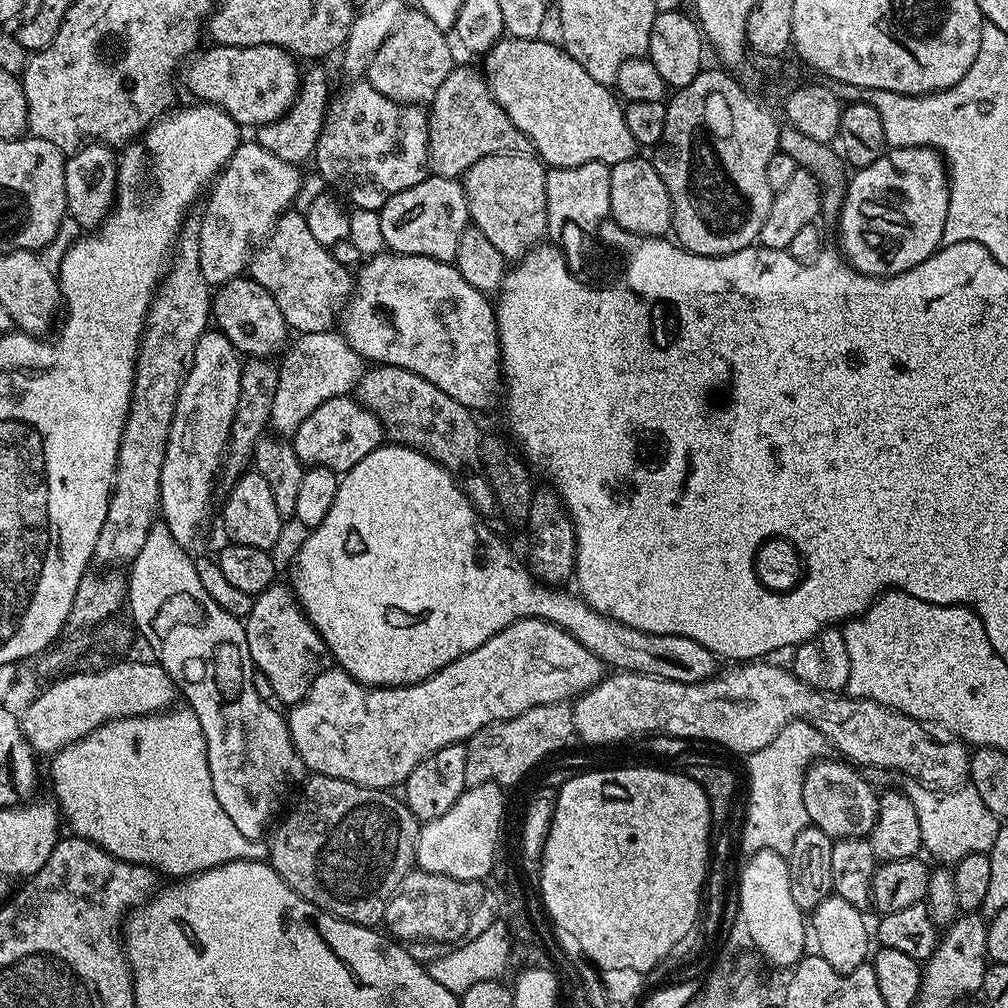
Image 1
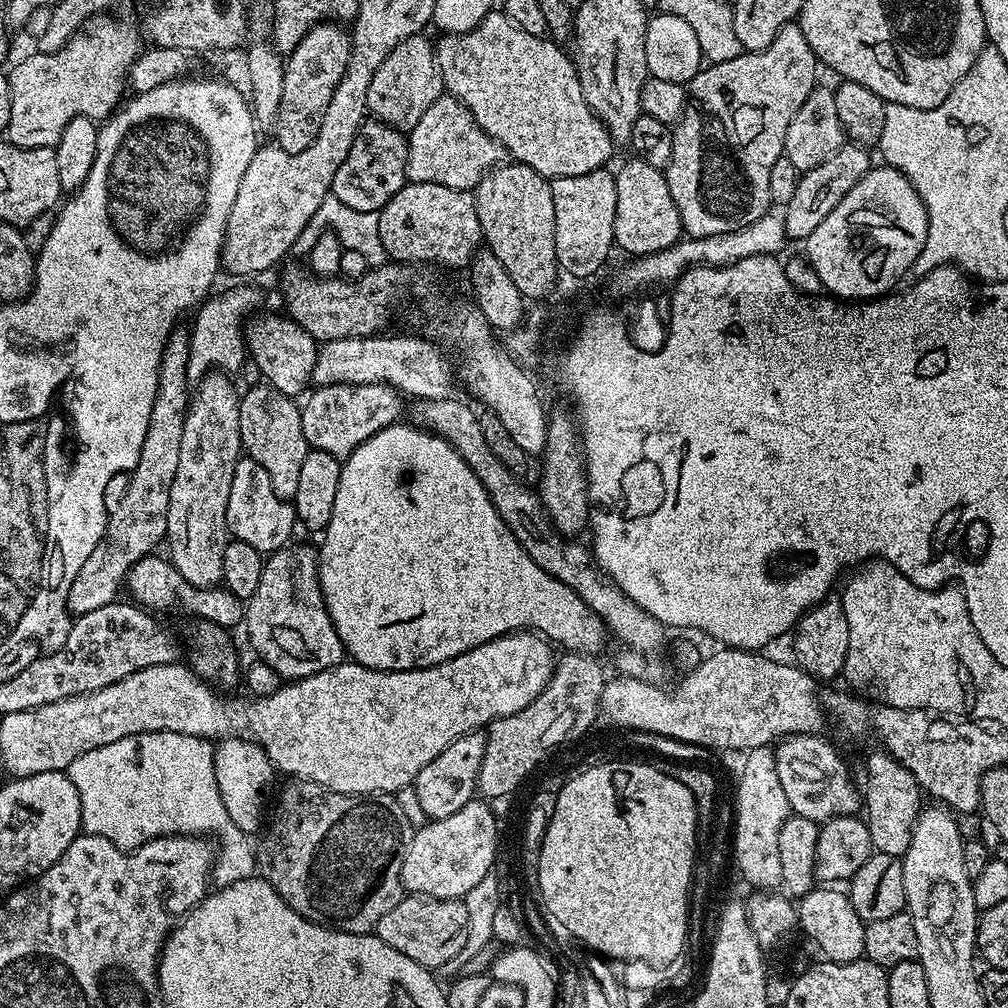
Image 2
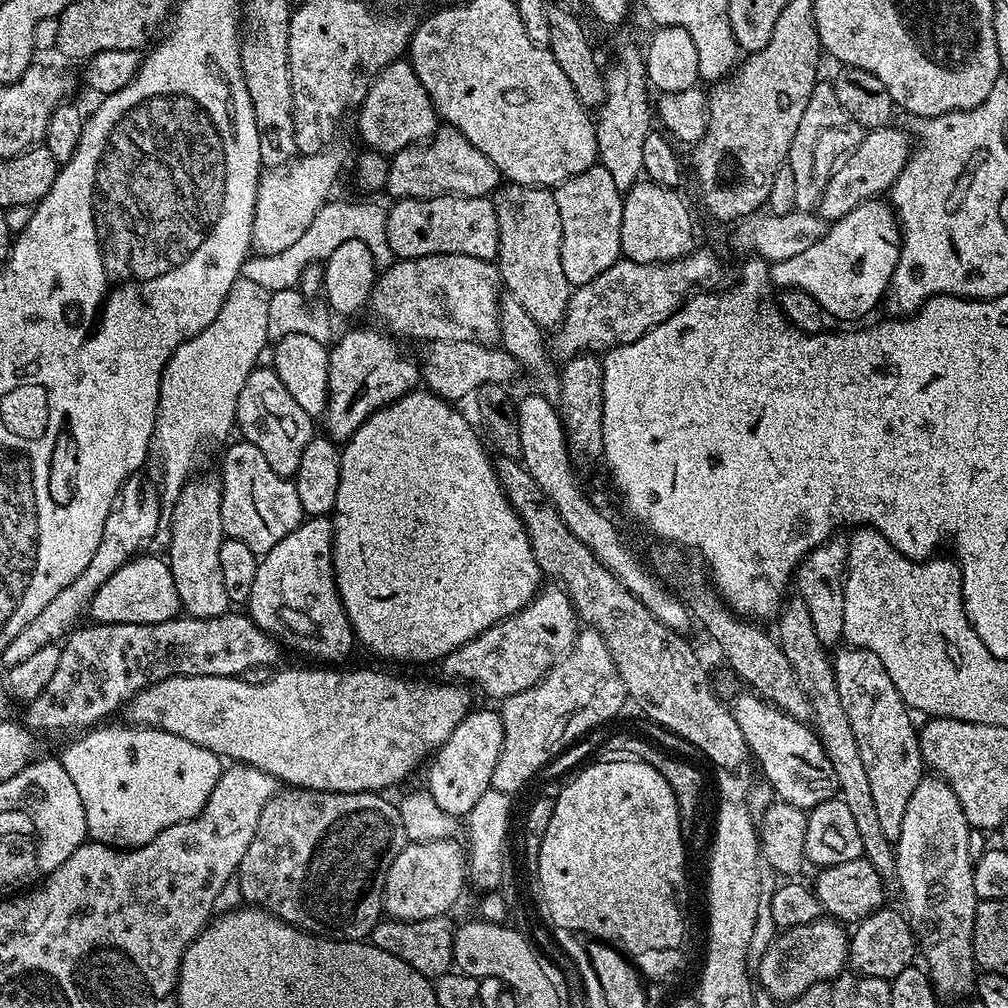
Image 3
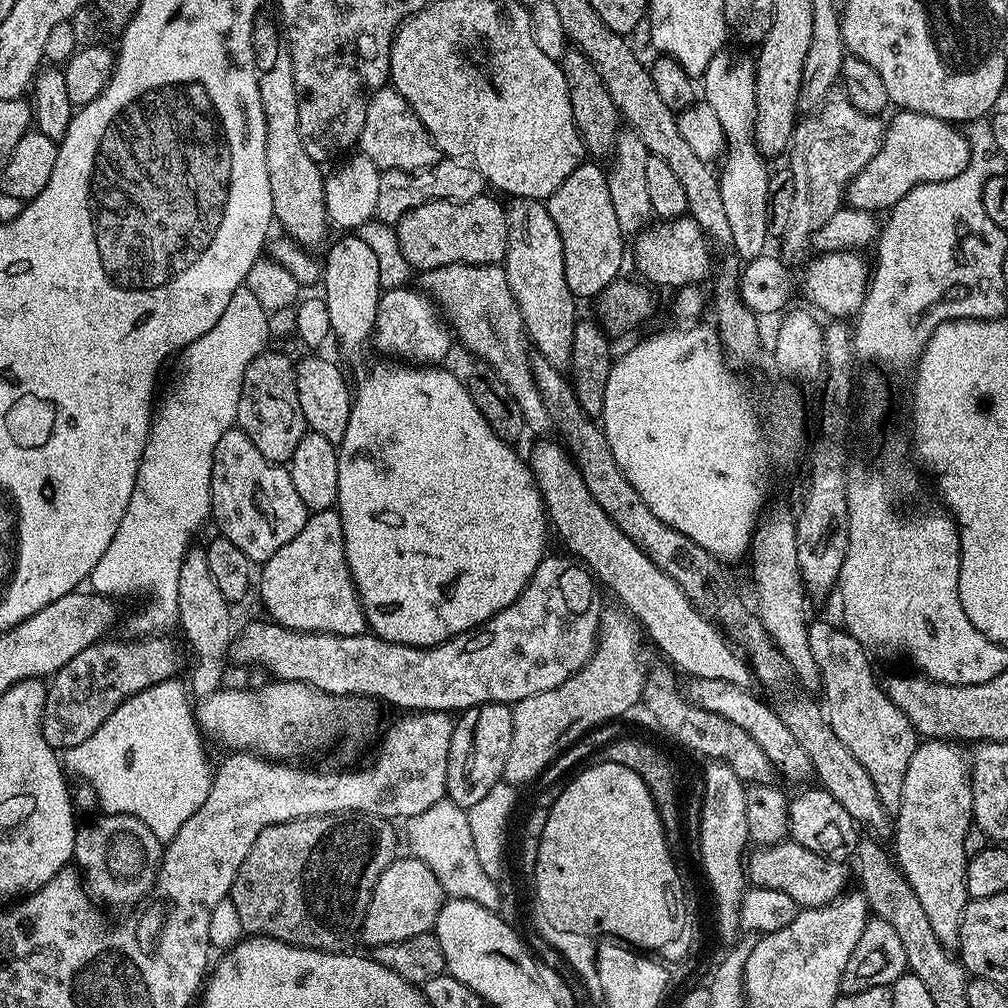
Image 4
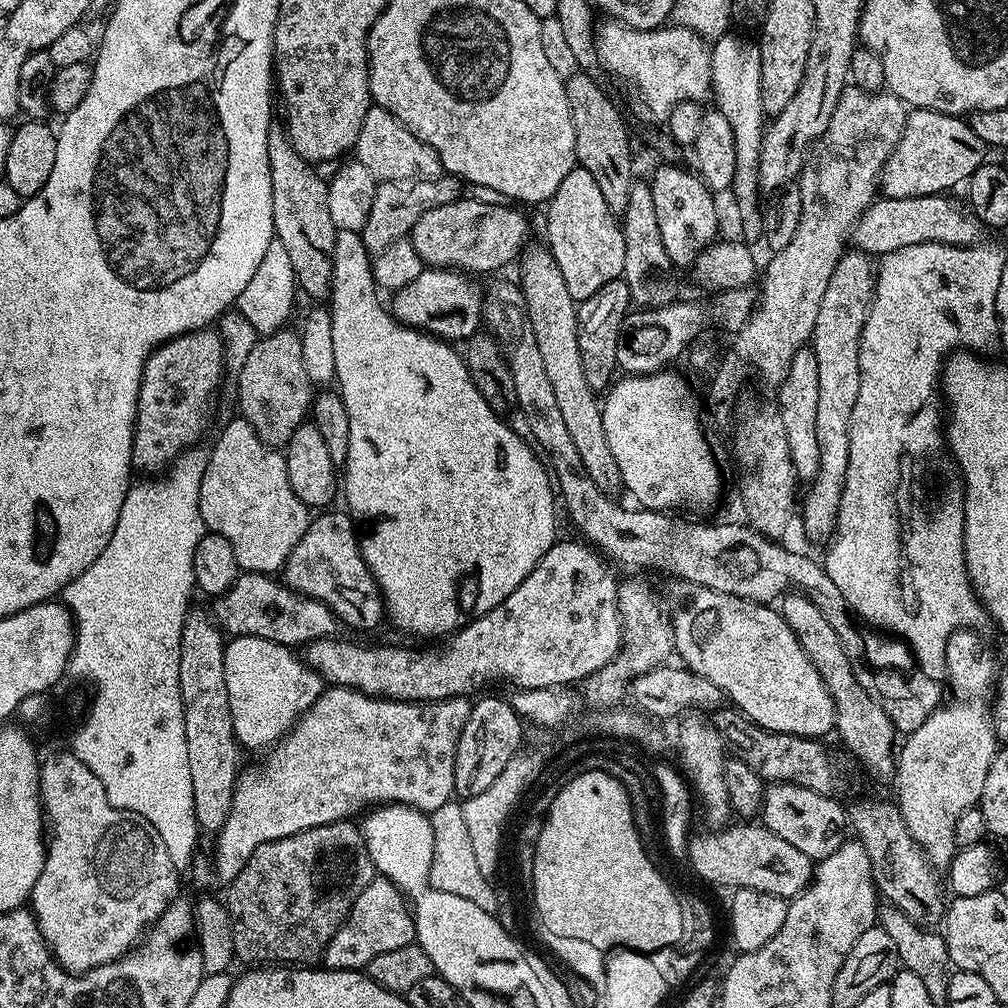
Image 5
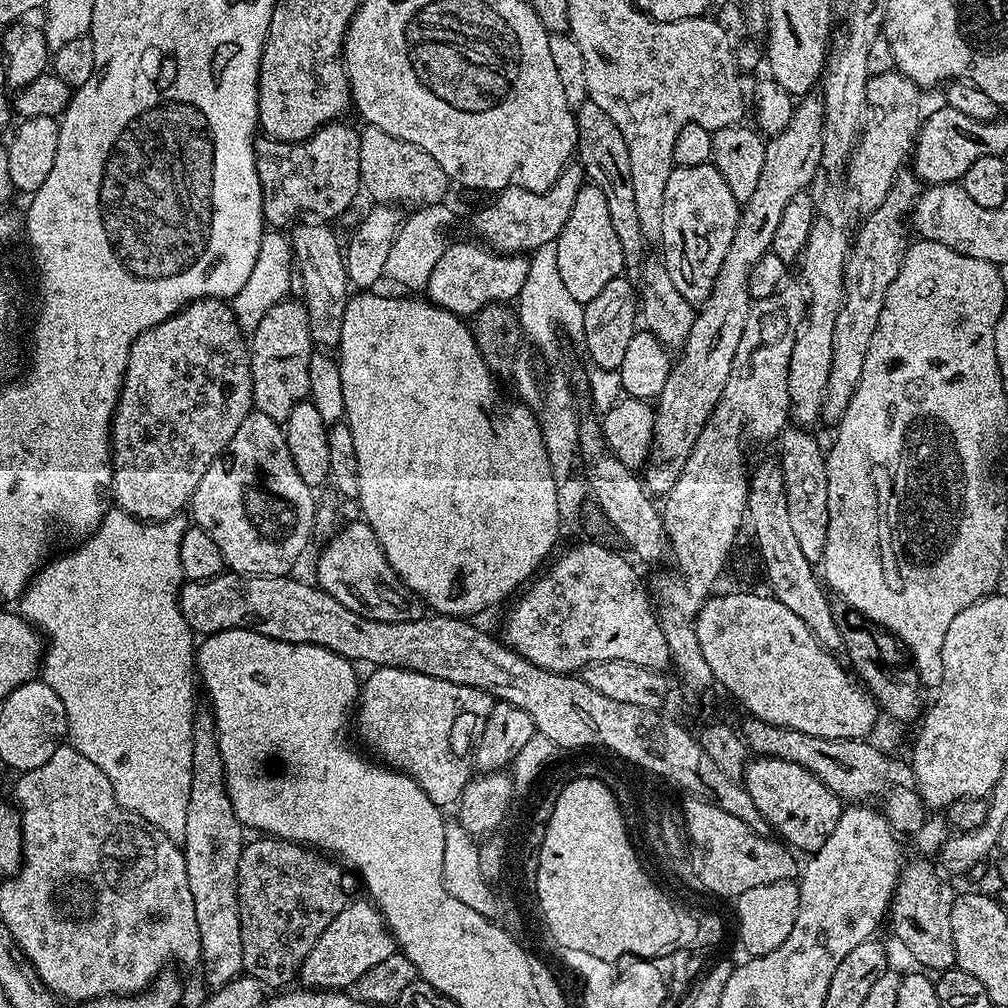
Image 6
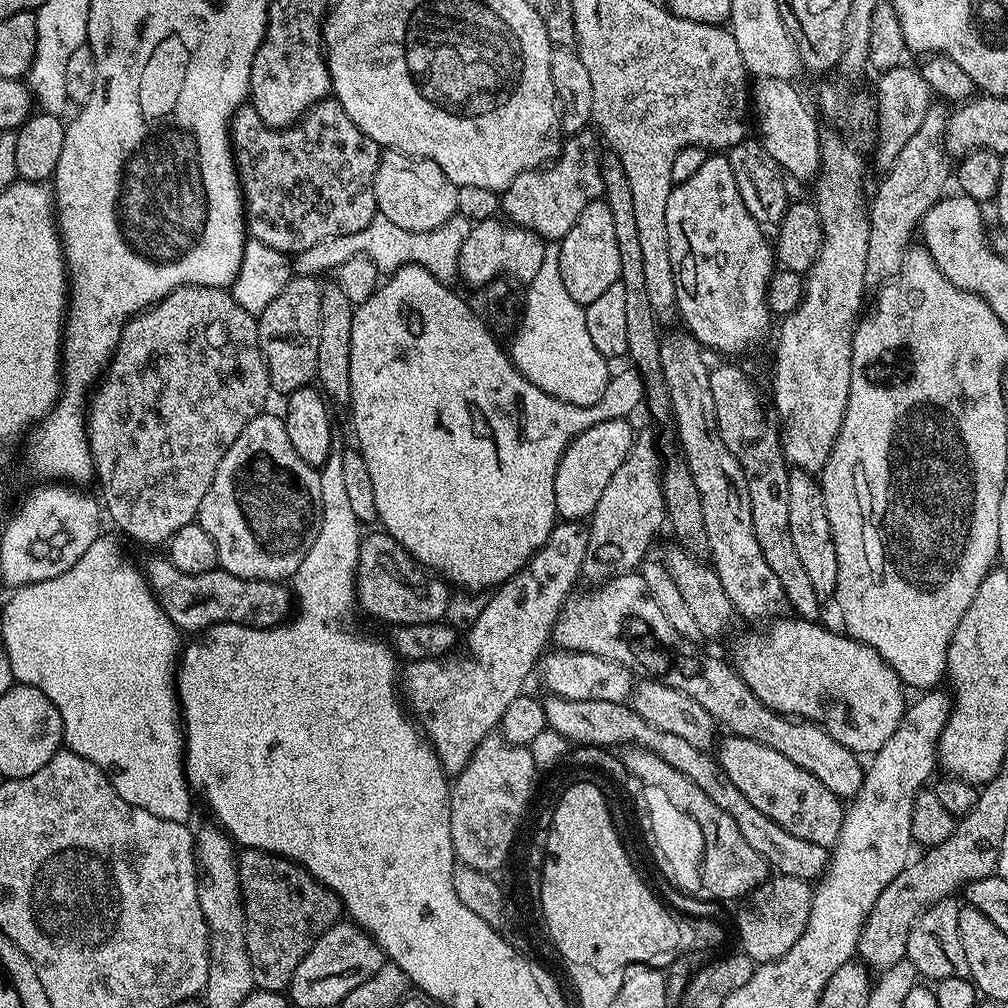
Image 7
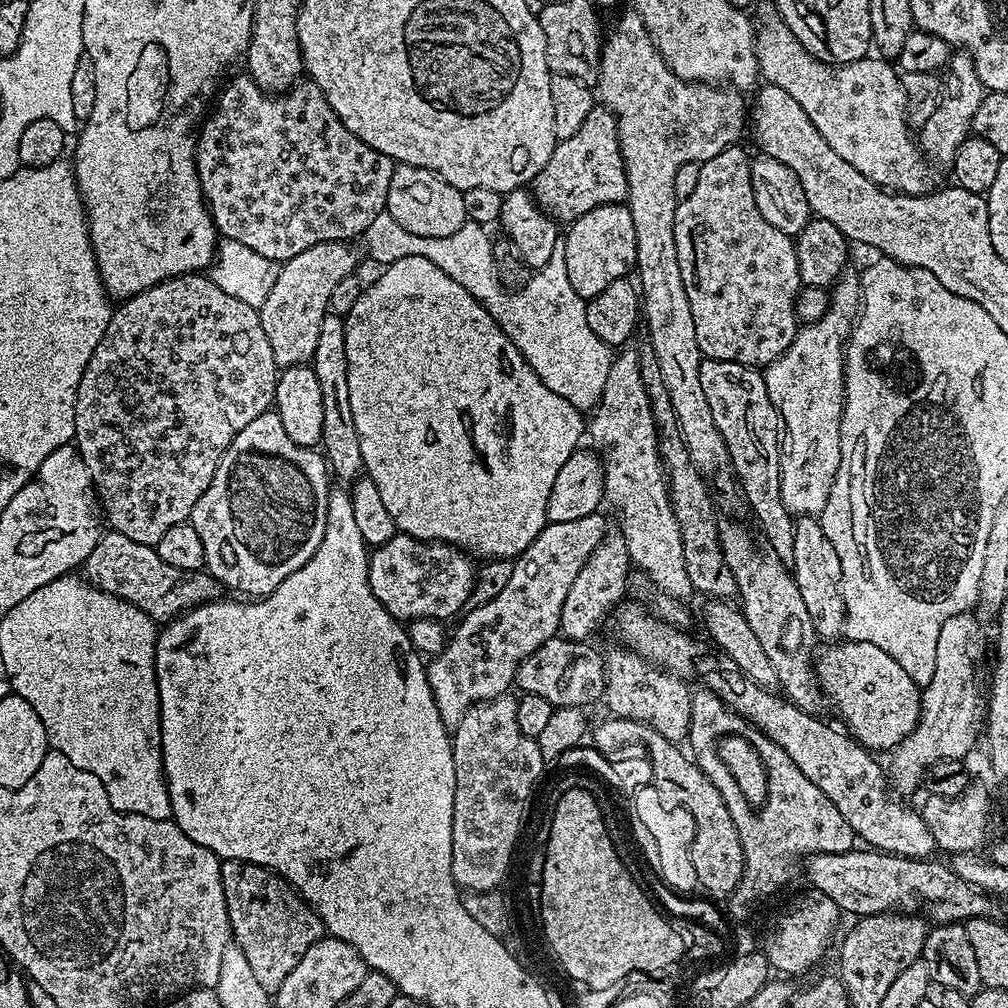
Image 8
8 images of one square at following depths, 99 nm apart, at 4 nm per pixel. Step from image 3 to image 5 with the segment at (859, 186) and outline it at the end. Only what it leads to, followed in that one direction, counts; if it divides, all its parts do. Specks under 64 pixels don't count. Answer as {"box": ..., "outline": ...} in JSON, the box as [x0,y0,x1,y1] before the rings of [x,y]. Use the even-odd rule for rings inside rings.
{"box":[879,108,986,198],"outline":[[[913,108],[909,111],[908,121],[904,127],[902,138],[898,146],[890,154],[890,158],[884,163],[884,169],[880,171],[879,191],[883,198],[918,198],[919,196],[938,196],[947,193],[948,188],[956,188],[963,185],[985,163],[986,146],[974,130],[970,130],[967,119],[959,116],[947,116],[934,110],[925,108]]]}

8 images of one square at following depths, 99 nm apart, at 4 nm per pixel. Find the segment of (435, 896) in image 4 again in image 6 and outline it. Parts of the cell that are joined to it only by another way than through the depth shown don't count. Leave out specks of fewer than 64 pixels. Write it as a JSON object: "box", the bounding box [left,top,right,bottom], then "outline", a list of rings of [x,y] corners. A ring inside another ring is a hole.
{"box":[298,899,397,989],"outline":[[[353,899],[346,906],[346,910],[342,910],[342,914],[338,914],[338,918],[334,918],[334,922],[326,926],[326,930],[322,930],[322,938],[314,942],[314,950],[306,954],[306,962],[302,962],[298,977],[299,983],[304,983],[301,985],[305,989],[351,989],[356,980],[366,974],[366,970],[378,966],[378,962],[397,952],[396,939],[384,923],[379,908],[367,899],[364,900]]]}

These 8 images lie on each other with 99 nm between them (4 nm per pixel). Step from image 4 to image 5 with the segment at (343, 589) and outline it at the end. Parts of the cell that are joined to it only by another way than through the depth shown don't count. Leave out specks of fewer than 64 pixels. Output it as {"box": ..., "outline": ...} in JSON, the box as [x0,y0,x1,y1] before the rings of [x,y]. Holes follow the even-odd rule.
{"box":[282,510,386,628],"outline":[[[324,510],[313,515],[306,534],[282,569],[283,583],[303,596],[314,598],[335,614],[341,625],[352,628],[376,628],[386,616],[386,601],[372,572],[360,553],[358,529],[349,513]]]}

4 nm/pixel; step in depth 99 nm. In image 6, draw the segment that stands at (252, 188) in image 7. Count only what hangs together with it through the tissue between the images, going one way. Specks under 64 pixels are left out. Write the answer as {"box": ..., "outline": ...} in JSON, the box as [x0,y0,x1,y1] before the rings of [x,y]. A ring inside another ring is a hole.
{"box":[256,122,362,229],"outline":[[[337,122],[322,126],[309,140],[298,144],[257,139],[256,169],[262,186],[264,222],[269,229],[287,229],[300,218],[295,216],[303,212],[309,212],[312,215],[309,217],[332,222],[328,220],[342,215],[362,192],[360,132],[352,129],[348,122]]]}

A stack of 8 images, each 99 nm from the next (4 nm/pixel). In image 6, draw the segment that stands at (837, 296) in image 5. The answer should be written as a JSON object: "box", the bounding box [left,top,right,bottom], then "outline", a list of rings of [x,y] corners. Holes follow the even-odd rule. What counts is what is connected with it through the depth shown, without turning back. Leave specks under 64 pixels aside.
{"box":[820,170,922,425],"outline":[[[901,170],[894,178],[890,186],[890,194],[870,213],[863,217],[864,225],[860,228],[860,233],[855,233],[848,250],[848,260],[844,263],[844,301],[838,310],[838,322],[834,322],[834,352],[830,358],[830,378],[826,382],[824,391],[824,401],[820,411],[823,423],[839,425],[840,419],[846,414],[846,406],[850,406],[850,398],[854,398],[854,390],[858,386],[858,378],[862,378],[862,365],[866,362],[866,350],[870,350],[870,338],[874,338],[874,330],[880,321],[882,306],[886,302],[886,294],[898,278],[900,263],[904,260],[904,251],[908,249],[909,237],[904,237],[906,232],[906,221],[909,219],[912,207],[916,205],[917,198],[922,191],[921,181],[915,172],[911,170]]]}

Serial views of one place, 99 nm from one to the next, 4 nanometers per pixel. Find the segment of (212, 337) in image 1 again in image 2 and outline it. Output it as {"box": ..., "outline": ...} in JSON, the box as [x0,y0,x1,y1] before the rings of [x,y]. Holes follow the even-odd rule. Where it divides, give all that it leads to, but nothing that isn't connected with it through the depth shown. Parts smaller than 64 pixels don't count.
{"box":[167,370,242,588],"outline":[[[213,370],[201,376],[188,401],[182,426],[182,450],[178,454],[178,470],[170,482],[168,511],[167,555],[178,574],[190,586],[215,588],[222,581],[222,553],[230,539],[226,526],[226,502],[230,502],[230,486],[234,483],[234,466],[242,458],[240,442],[240,397],[236,384],[227,371]]]}

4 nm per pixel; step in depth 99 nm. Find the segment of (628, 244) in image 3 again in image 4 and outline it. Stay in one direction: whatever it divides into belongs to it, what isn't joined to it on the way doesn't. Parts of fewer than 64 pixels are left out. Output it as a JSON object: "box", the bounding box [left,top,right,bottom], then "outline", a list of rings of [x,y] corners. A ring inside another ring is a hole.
{"box":[630,214,714,290],"outline":[[[687,214],[677,216],[675,220],[653,223],[636,242],[637,244],[633,248],[631,245],[630,248],[631,259],[632,256],[636,259],[637,270],[645,276],[641,277],[657,289],[660,287],[679,290],[689,286],[700,286],[708,275],[708,279],[713,275],[714,256],[712,260],[713,249],[710,247],[710,241],[698,226],[698,222],[694,222]]]}

